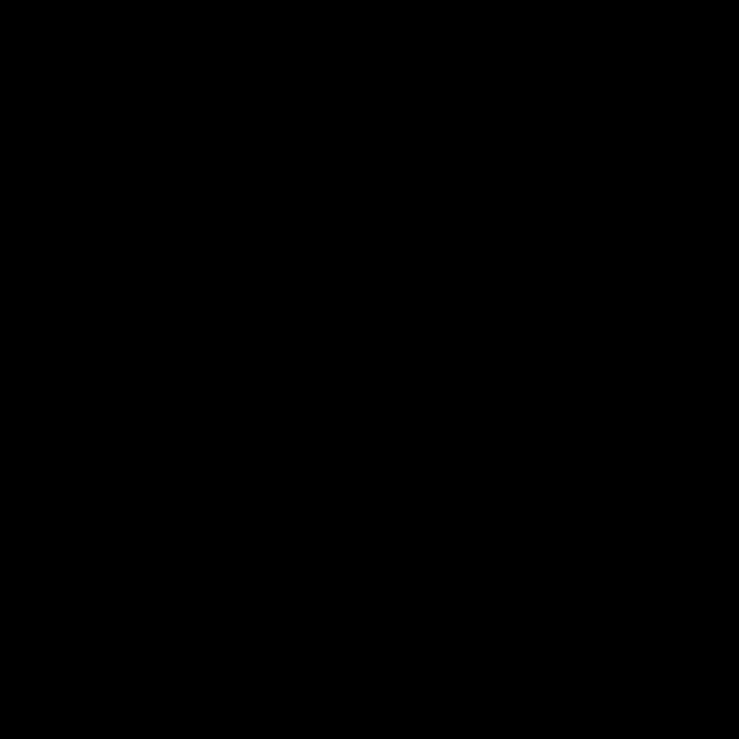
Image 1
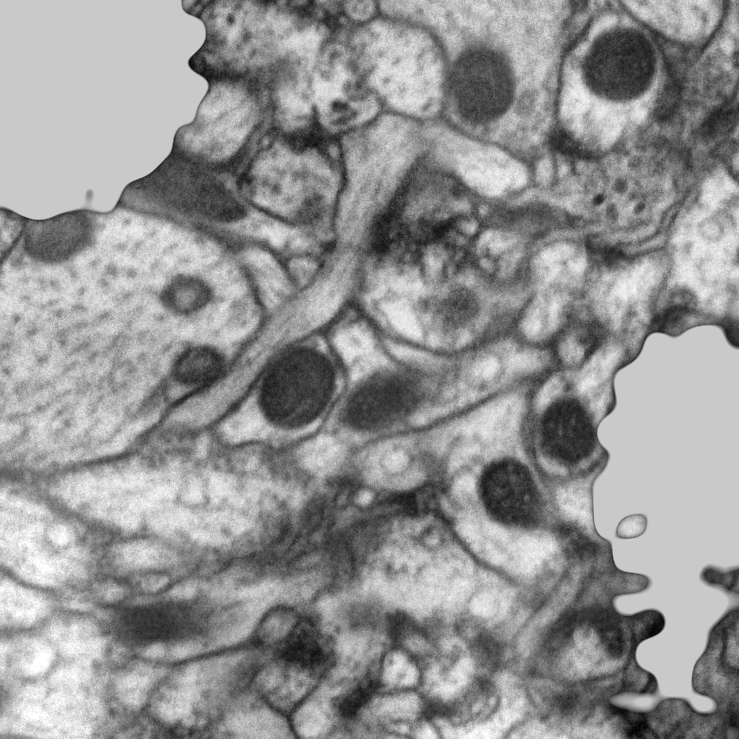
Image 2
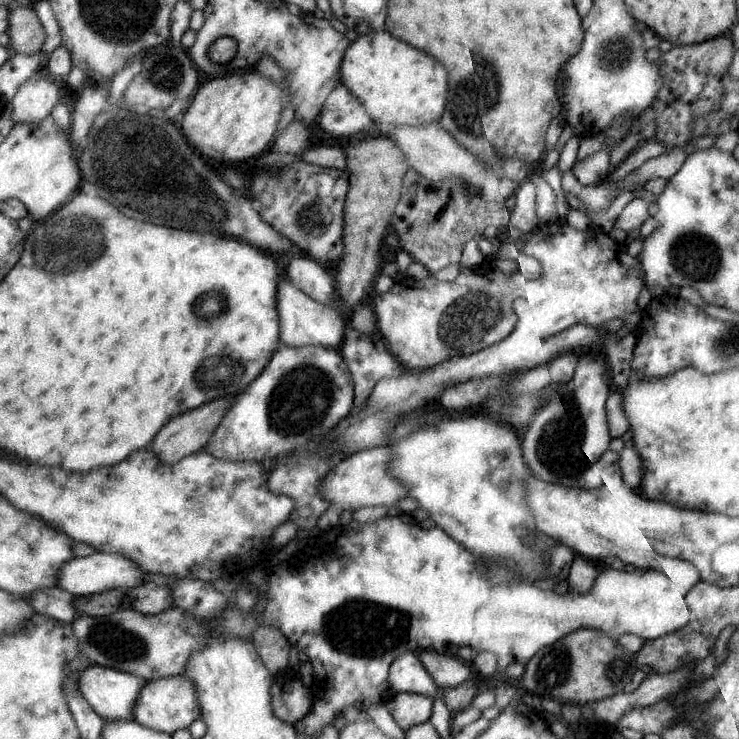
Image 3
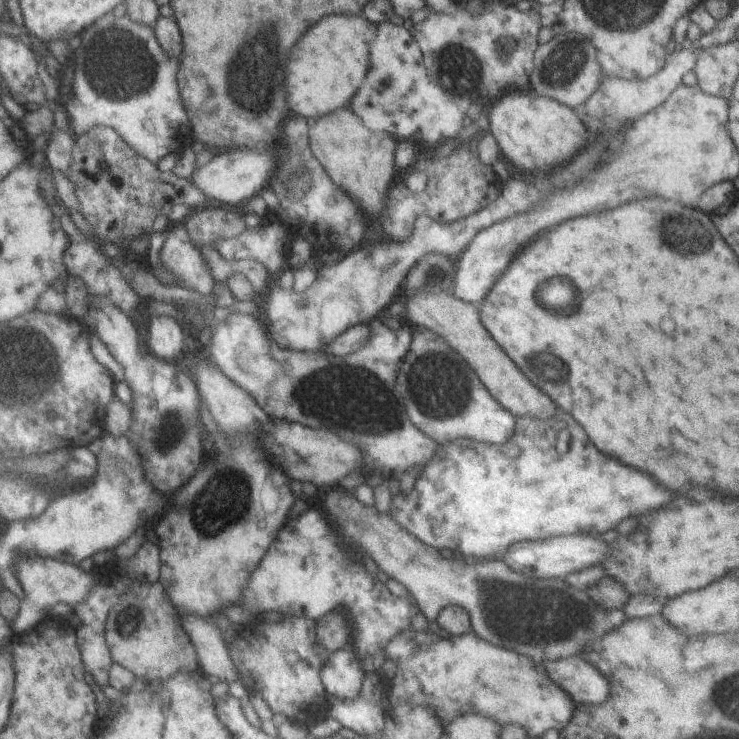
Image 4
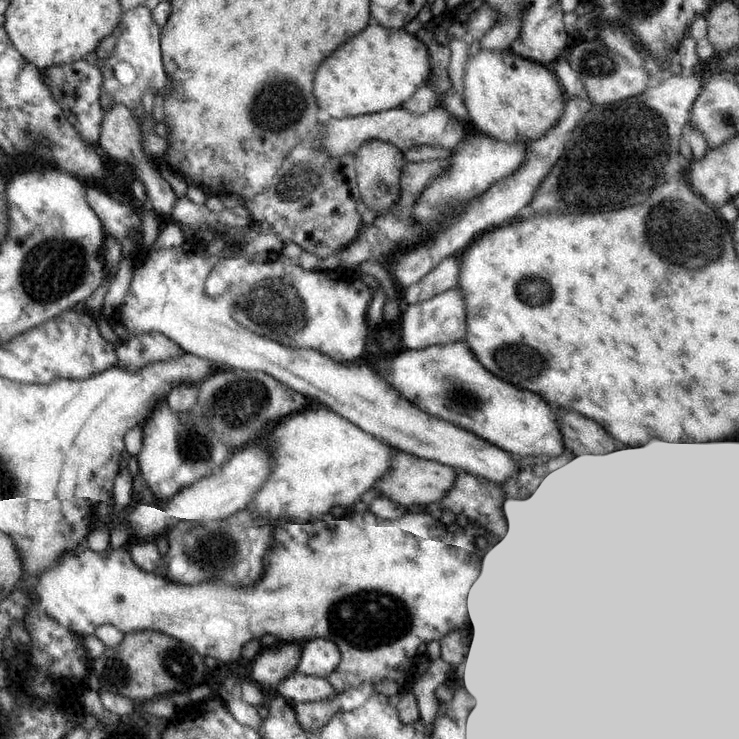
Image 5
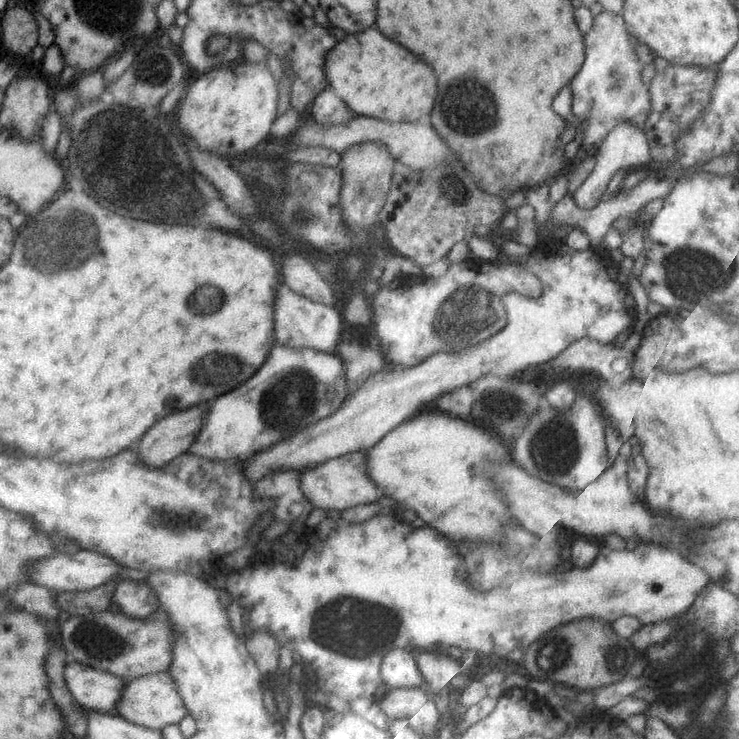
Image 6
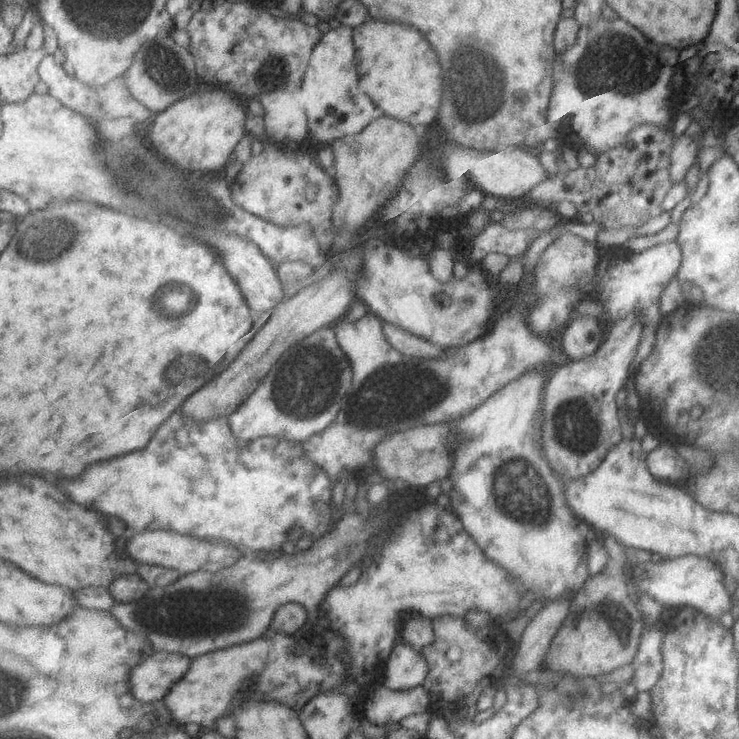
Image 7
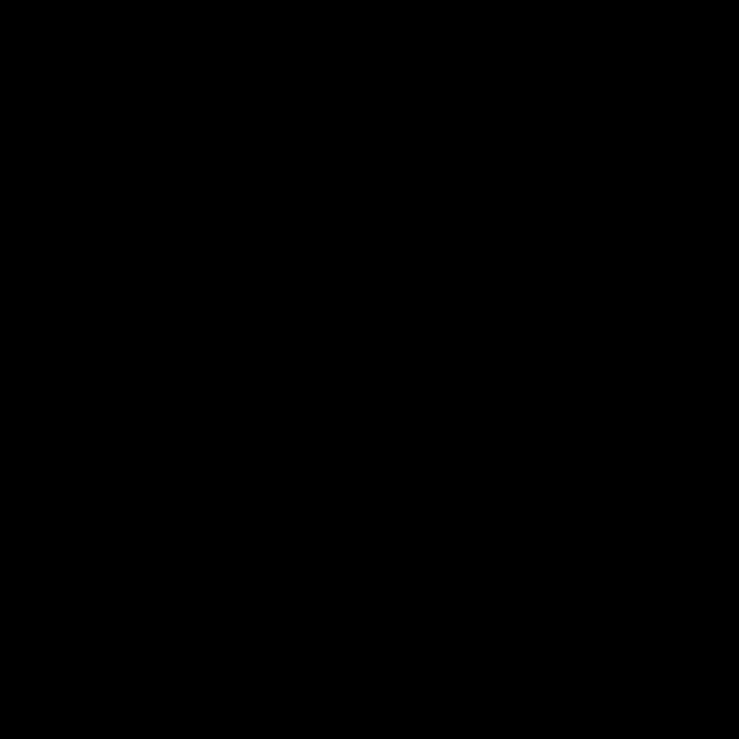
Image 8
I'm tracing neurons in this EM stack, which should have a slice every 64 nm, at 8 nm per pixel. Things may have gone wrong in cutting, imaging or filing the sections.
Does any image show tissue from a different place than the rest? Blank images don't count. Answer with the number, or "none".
none

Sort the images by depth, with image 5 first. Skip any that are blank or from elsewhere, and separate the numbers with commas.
5, 6, 3, 2, 7, 4

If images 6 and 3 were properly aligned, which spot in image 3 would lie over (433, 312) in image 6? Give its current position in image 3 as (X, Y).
(442, 315)

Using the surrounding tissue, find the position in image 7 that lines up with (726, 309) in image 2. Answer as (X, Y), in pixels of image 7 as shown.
(734, 304)

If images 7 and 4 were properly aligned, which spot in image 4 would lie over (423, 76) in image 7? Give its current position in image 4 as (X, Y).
(307, 71)

